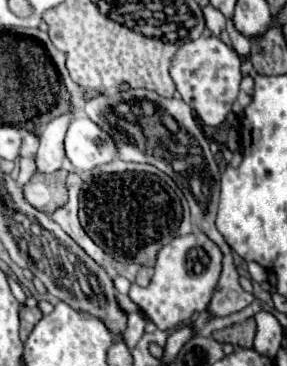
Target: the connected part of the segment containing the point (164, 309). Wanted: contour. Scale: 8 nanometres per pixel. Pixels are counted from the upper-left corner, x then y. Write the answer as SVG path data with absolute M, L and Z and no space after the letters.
M194 233L180 235L160 249L150 285L132 285L128 295L140 307L148 321L152 321L162 331L170 331L182 325L182 321L190 321L194 313L202 313L204 307L208 307L208 299L216 289L220 269L222 251L214 241L208 239L208 243L202 243L200 237Z

